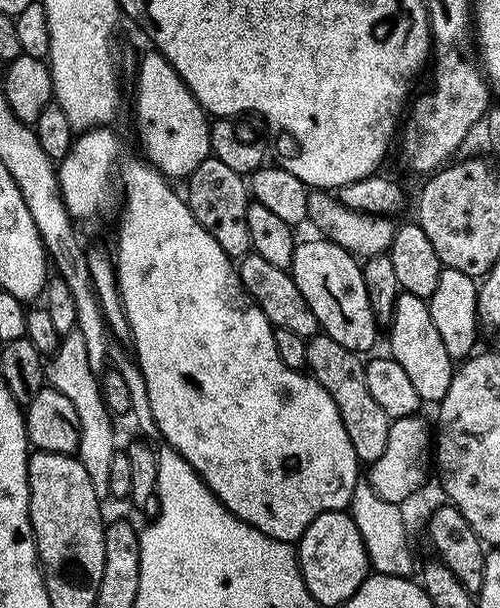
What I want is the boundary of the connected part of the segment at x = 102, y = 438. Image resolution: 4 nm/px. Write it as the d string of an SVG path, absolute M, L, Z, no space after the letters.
M74 331L62 336L57 352L52 354L47 365L47 381L52 388L67 395L67 399L71 399L75 411L79 414L81 434L76 456L80 457L87 475L91 478L96 497L102 501L106 500L110 491L111 459L113 454L118 452L119 445L117 445L116 435L113 434L114 418L105 405L99 375L91 371L91 362L87 360L87 342L81 332Z

